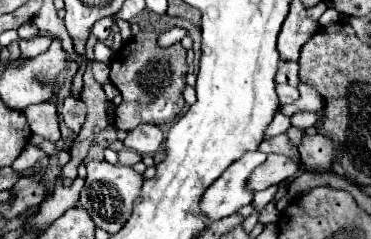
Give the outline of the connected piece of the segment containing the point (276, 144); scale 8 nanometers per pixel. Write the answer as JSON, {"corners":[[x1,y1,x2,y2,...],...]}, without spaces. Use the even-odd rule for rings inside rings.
{"corners":[[280,134,280,136,274,136,274,138,270,138,270,140,264,140,264,142,258,146,258,150,262,150,264,154,286,154,288,158,294,158,302,170,308,170,308,172,316,172,316,174,320,174,318,170,310,170,310,168,302,166,300,156,298,156,298,150,292,146,292,142,286,138,286,134]]}

